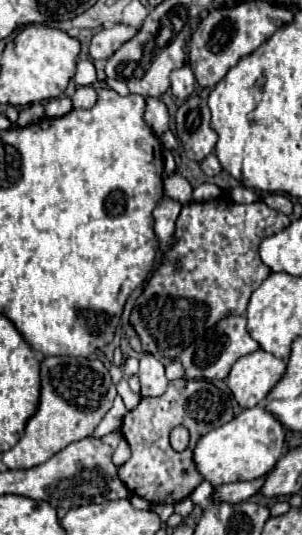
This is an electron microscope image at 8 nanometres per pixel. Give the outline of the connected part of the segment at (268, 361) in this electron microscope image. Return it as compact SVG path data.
M262 349L240 357L226 383L240 407L256 407L282 379L286 363Z

